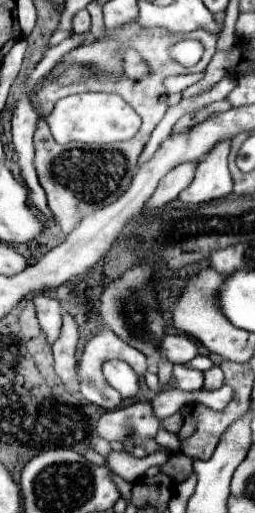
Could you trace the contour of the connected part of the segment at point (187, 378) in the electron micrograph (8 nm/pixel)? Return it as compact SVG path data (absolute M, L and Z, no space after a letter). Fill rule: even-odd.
M176 364L174 372L172 372L172 382L166 390L200 390L204 384L204 372L196 370L196 368L188 368L186 364Z

